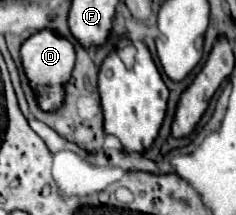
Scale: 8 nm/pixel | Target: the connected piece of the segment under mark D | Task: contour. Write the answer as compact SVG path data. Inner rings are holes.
M42 29L42 31L30 35L22 43L20 55L22 55L22 65L26 71L26 77L32 85L32 89L38 93L40 109L54 111L56 107L60 107L64 101L64 83L68 81L68 75L72 73L74 57L76 57L72 43L66 37L62 37L50 29Z

